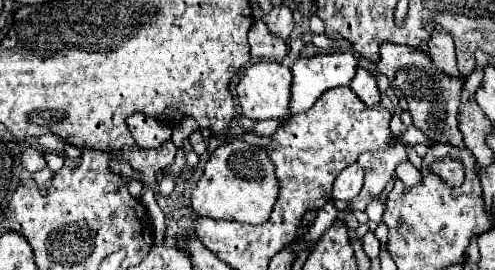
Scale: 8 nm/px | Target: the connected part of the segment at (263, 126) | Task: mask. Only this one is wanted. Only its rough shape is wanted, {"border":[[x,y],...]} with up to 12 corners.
{"border":[[279,121],[255,123],[255,135],[271,135]]}

